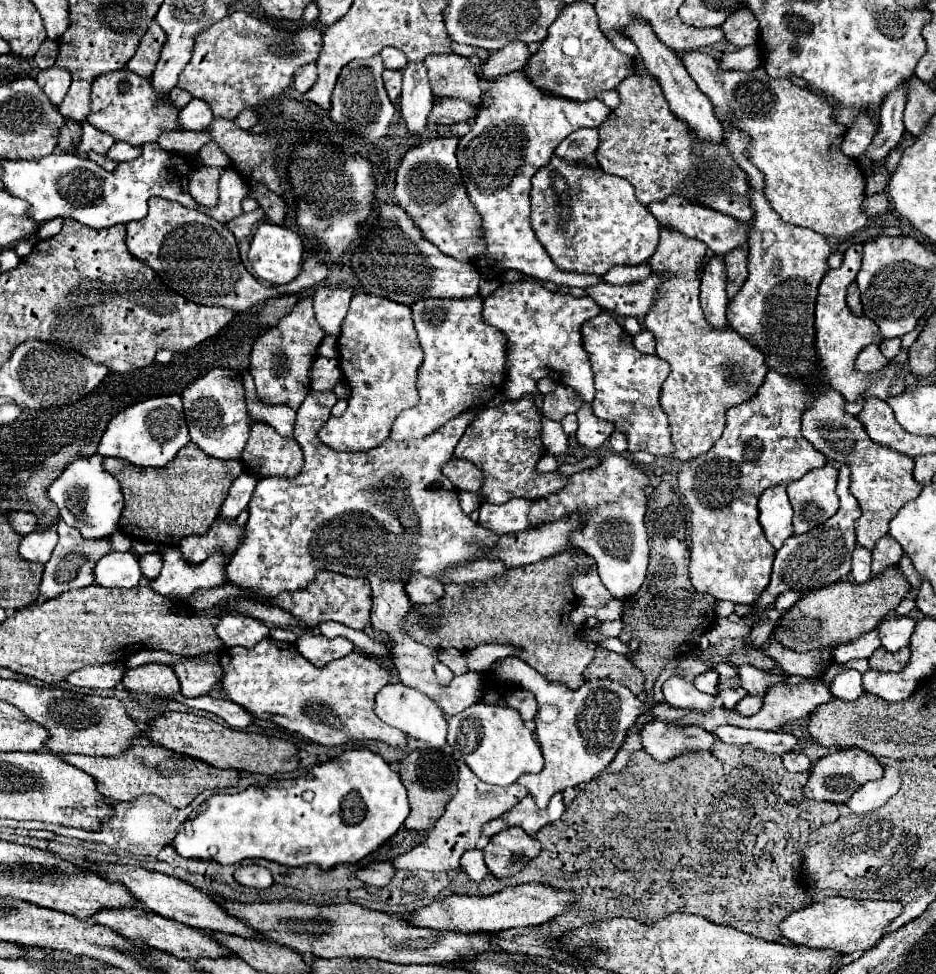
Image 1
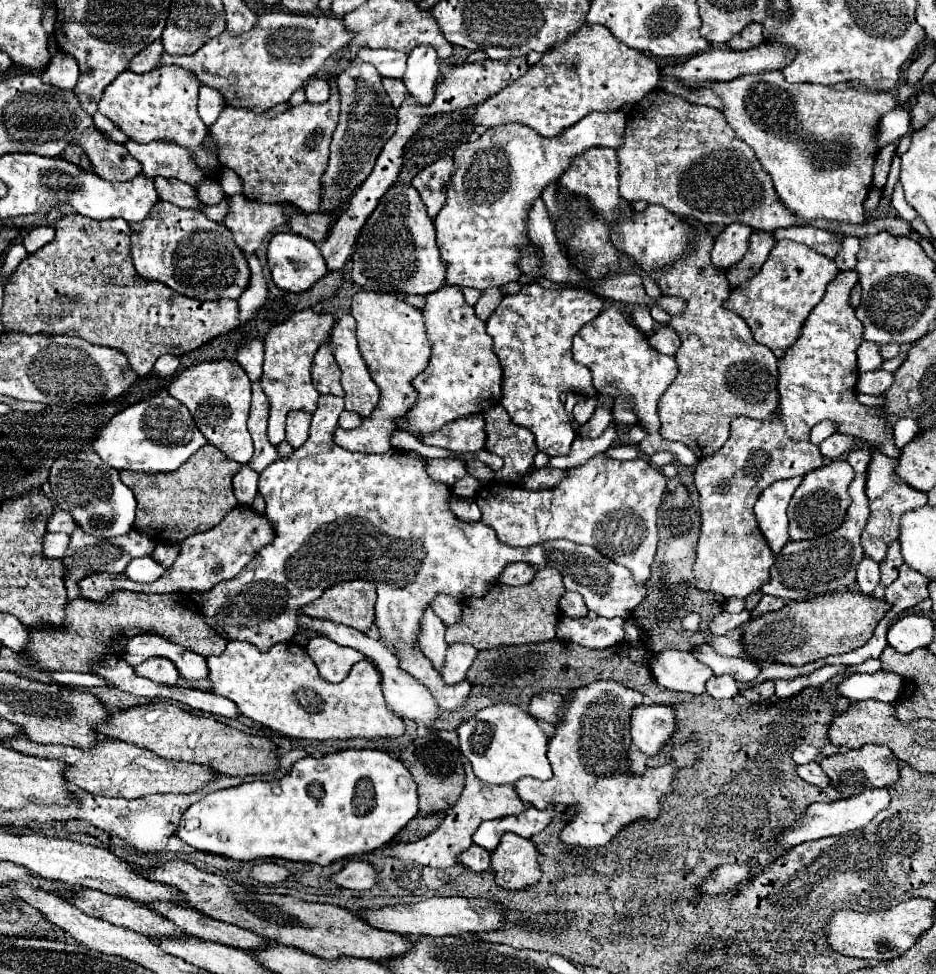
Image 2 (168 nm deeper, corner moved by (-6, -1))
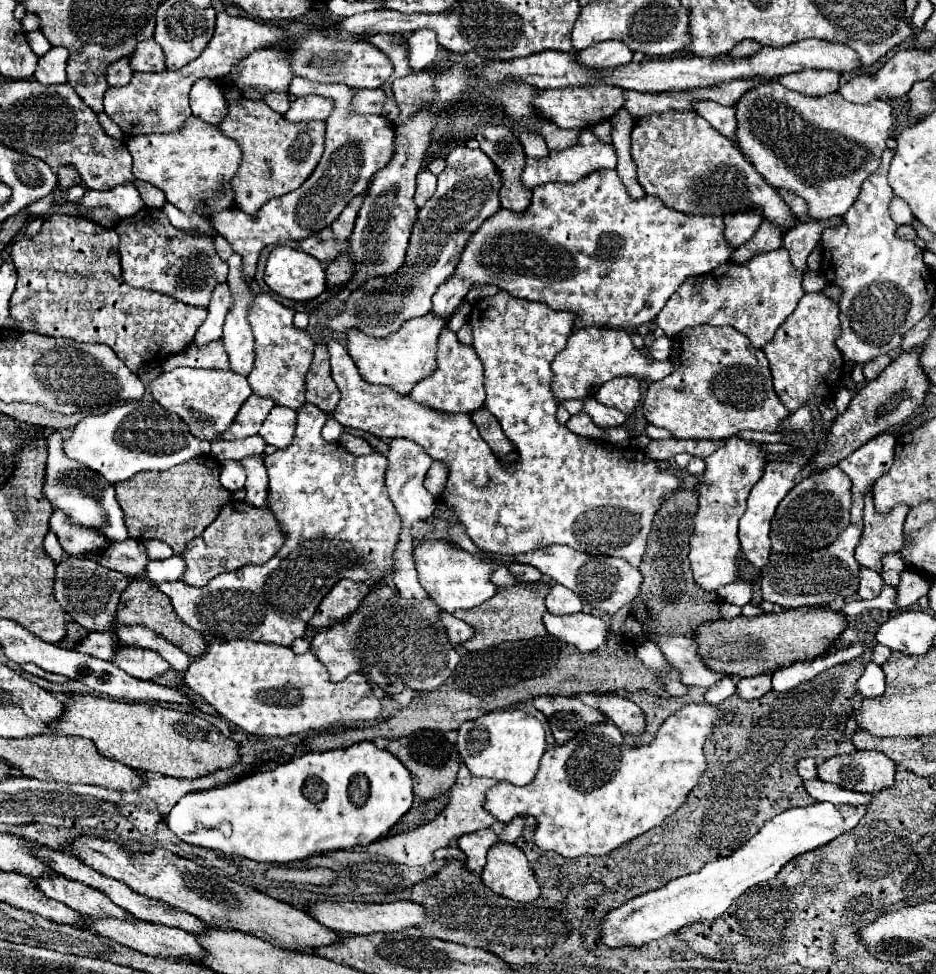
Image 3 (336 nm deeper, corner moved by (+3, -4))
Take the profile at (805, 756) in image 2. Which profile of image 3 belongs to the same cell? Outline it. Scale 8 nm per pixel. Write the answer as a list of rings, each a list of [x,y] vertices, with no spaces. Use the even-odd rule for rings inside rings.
[[[802,758],[798,764],[796,764],[796,770],[800,774],[802,780],[816,780],[816,762],[814,758]]]

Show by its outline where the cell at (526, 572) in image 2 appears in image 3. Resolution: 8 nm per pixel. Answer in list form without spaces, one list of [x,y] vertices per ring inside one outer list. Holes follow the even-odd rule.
[[[510,562],[508,568],[510,568],[510,572],[516,576],[516,580],[520,580],[520,582],[534,582],[534,580],[538,582],[538,580],[542,580],[542,572],[540,572],[538,568],[534,568],[534,566]]]

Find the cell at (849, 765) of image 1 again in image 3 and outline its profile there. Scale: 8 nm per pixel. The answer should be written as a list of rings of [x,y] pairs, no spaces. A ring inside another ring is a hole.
[[[882,752],[834,756],[818,766],[818,778],[856,792],[878,792],[894,784],[896,764]]]

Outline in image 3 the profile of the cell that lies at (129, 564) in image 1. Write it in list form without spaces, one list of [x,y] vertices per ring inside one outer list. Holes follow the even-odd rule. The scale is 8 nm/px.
[[[170,556],[166,560],[152,560],[146,566],[148,582],[168,582],[168,580],[182,580],[186,572],[186,562],[180,556]]]

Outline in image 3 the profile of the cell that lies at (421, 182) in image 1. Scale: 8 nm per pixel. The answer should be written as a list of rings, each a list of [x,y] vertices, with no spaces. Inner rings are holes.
[[[422,170],[418,174],[418,188],[416,188],[416,194],[414,194],[416,206],[420,208],[422,204],[426,204],[426,200],[434,194],[434,190],[436,190],[436,176],[430,174],[428,170]]]

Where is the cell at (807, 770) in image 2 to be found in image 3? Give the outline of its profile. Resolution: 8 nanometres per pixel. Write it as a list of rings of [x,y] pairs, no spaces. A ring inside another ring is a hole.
[[[806,780],[804,782],[806,792],[818,800],[818,802],[832,802],[832,804],[852,804],[852,806],[868,806],[872,800],[872,794],[862,794],[862,792],[850,792],[846,788],[834,786],[830,782],[822,780]]]

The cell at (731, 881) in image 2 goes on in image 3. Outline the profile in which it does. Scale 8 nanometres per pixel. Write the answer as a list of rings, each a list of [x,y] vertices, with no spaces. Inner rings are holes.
[[[816,802],[812,806],[784,810],[764,824],[760,832],[742,844],[734,854],[708,862],[700,872],[670,880],[658,890],[646,892],[618,908],[608,910],[600,920],[600,940],[608,948],[640,948],[652,940],[678,932],[684,926],[708,924],[722,916],[732,900],[736,900],[748,888],[772,880],[792,858],[820,848],[840,834],[852,830],[864,814],[864,806],[834,806],[830,802]]]

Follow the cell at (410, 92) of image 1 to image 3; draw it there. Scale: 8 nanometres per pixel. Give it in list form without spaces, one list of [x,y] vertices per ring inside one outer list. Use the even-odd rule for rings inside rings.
[[[418,30],[410,34],[408,46],[410,46],[410,66],[414,72],[420,72],[426,66],[430,66],[438,54],[436,36],[430,30]]]

